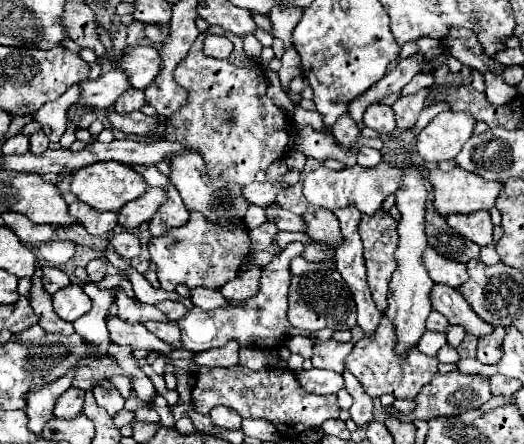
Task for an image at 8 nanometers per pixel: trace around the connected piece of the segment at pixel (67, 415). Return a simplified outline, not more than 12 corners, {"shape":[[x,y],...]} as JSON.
{"shape":[[69,389],[57,399],[53,415],[71,419],[81,413],[81,389]]}

